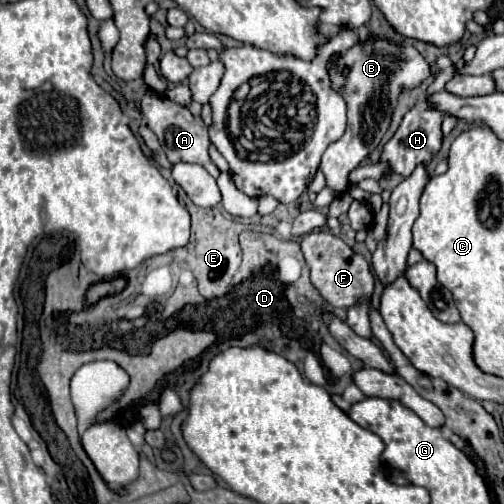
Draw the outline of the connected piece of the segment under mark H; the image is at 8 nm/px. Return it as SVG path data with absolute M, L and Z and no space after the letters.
M419 99L417 105L403 117L397 133L387 141L381 161L391 163L393 173L409 177L417 165L423 165L423 163L427 165L439 153L441 143L443 143L441 121L443 121L443 113L437 109L431 109L427 99Z

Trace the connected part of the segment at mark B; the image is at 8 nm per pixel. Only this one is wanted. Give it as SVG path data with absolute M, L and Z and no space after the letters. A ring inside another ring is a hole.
M371 41L371 43L359 43L359 47L353 47L349 51L339 53L337 67L331 71L331 85L335 91L339 91L347 101L347 131L345 135L331 143L327 151L323 153L319 171L325 175L327 187L333 191L335 197L349 191L349 173L379 145L381 137L385 135L391 113L397 105L397 97L403 87L417 87L431 75L431 67L427 61L417 53L417 49L411 47L411 65L407 67L407 57L403 57L403 63L395 59L397 47L385 41ZM363 45L363 47L361 47ZM349 65L351 73L349 77L343 77L343 67Z

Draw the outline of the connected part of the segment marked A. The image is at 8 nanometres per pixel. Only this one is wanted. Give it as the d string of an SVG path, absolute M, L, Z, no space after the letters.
M145 93L143 101L141 101L141 113L147 117L149 129L157 135L161 149L165 151L167 159L173 165L179 161L197 163L197 165L203 165L211 177L219 177L219 169L213 165L213 161L209 159L209 153L207 153L209 135L207 135L207 125L201 121L201 117L193 117L187 107L173 103L171 99L167 99L163 95L153 97L151 93Z

